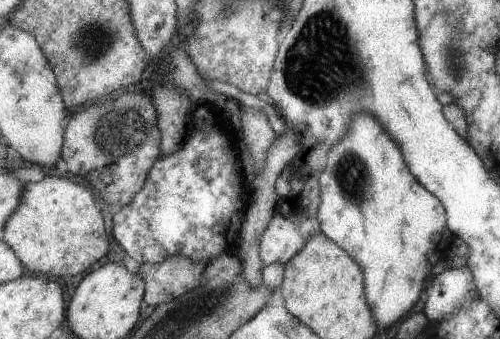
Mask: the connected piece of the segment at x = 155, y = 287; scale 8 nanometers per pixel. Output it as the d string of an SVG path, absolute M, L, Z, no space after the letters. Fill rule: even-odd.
M174 256L161 264L141 265L140 271L147 283L143 307L157 308L197 288L205 269L204 264L182 256Z

